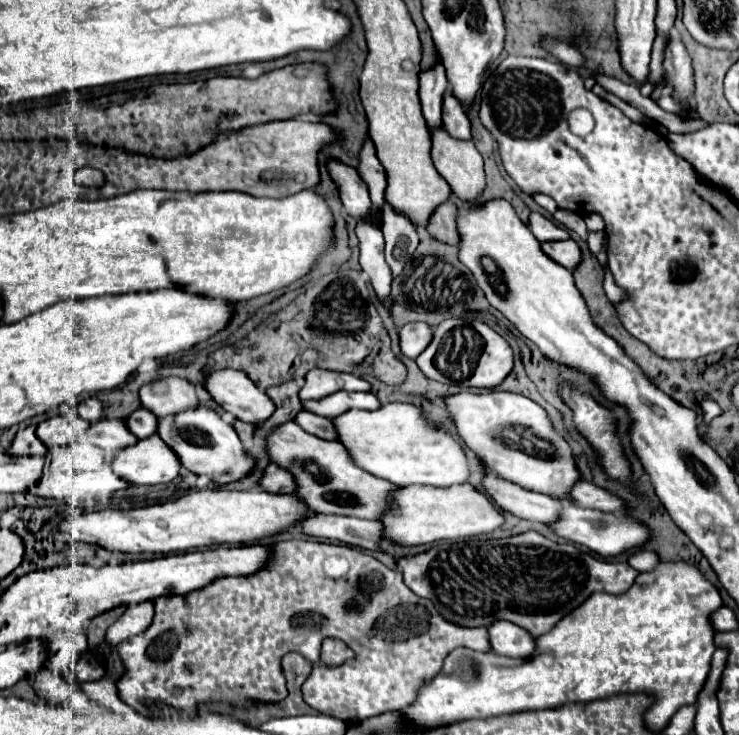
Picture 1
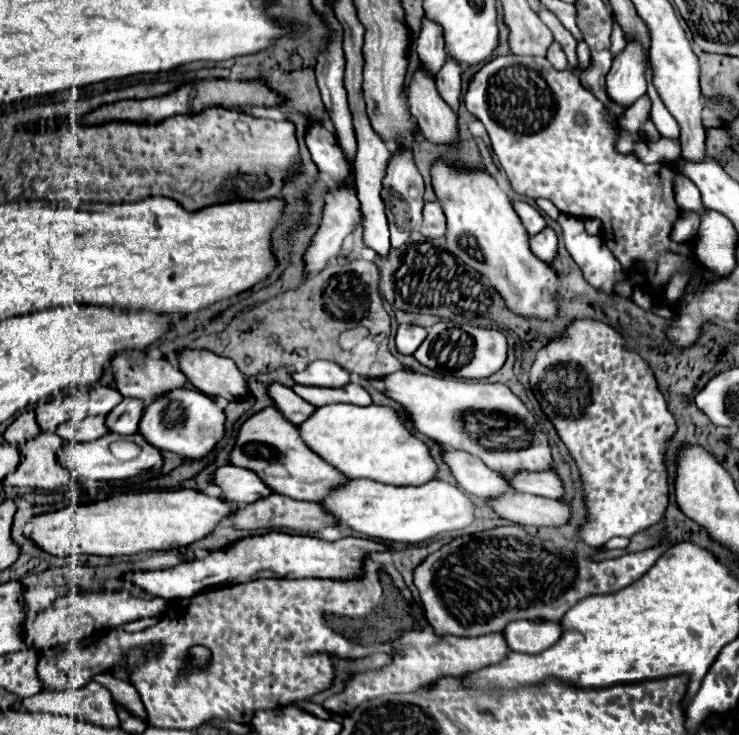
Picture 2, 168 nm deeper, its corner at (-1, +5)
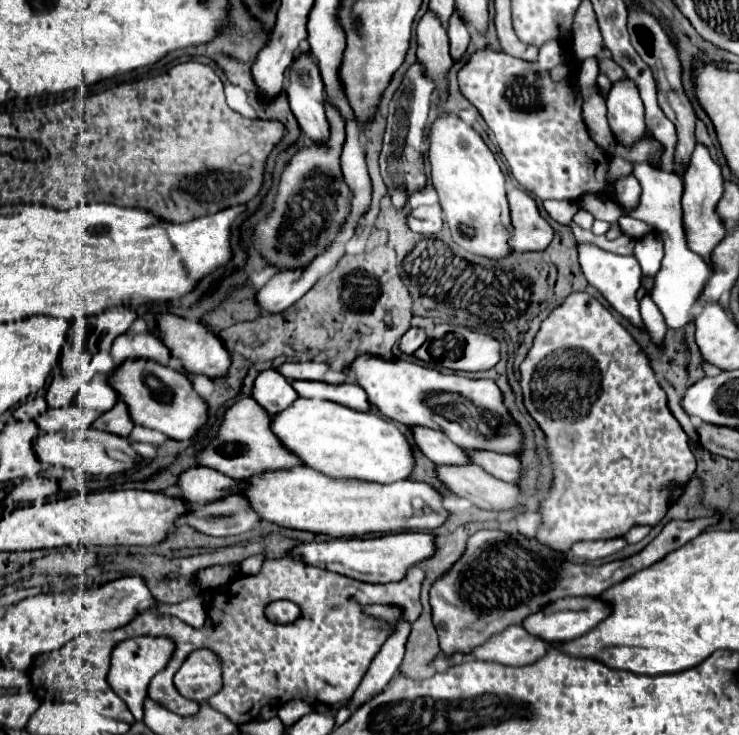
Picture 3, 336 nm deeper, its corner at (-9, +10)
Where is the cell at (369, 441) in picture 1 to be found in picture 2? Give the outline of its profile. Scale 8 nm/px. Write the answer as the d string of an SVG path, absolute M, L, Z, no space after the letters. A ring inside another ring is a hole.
M324 405L298 429L314 453L350 479L374 479L388 485L424 485L436 479L438 465L430 455L430 447L406 429L404 417L392 407Z

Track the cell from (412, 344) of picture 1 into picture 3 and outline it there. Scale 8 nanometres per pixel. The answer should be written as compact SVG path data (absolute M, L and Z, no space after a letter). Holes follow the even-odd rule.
M410 328L410 330L402 336L398 348L400 348L404 354L414 354L414 352L424 344L424 340L426 340L426 332L424 332L422 328Z

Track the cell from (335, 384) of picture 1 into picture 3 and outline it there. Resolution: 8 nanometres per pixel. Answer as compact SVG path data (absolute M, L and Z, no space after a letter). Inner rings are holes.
M286 362L276 368L288 382L294 380L318 380L318 382L328 382L328 384L342 384L346 382L344 372L334 372L328 368L324 362Z

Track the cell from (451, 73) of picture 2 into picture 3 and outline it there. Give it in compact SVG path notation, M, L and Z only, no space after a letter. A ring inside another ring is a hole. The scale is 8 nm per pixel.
M456 10L452 14L452 20L448 22L448 38L450 38L450 54L454 60L458 60L470 42L470 28L468 24L464 24L464 20L460 20L460 16L456 16Z

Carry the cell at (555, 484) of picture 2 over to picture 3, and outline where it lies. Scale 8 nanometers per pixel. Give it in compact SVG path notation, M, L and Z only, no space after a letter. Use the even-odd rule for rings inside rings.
M466 450L468 456L472 456L472 464L484 468L490 476L496 476L504 482L518 482L520 478L520 462L518 458L510 454L498 454L498 452L480 452L480 450Z

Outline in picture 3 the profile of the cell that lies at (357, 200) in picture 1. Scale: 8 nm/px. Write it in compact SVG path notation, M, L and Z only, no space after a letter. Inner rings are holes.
M300 54L294 58L294 62L288 68L288 86L286 86L286 96L290 102L290 108L300 124L300 128L304 128L304 134L308 138L312 138L314 142L326 140L328 138L328 120L326 120L326 112L324 112L324 84L322 78L318 74L318 66L312 60L310 54ZM304 68L310 72L312 76L312 86L310 88L302 88L298 84L298 76L296 72Z

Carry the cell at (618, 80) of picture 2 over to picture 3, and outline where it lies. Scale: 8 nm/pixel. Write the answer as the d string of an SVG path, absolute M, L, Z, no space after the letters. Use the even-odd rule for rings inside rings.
M630 78L612 84L606 106L608 124L614 138L620 140L620 144L636 144L636 140L640 140L646 132L644 104L636 84Z

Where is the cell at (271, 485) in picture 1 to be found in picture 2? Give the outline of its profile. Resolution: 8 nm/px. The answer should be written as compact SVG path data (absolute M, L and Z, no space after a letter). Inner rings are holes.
M236 465L218 467L214 473L214 483L222 489L222 497L238 507L250 505L260 497L272 495L268 485L264 485L264 481L256 477L256 473Z

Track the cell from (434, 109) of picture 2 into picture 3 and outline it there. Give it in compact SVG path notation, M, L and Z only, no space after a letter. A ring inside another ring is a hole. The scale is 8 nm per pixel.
M426 12L416 28L418 36L418 52L416 56L420 58L420 64L426 68L428 76L436 80L438 84L438 98L446 98L446 74L450 66L454 64L450 56L450 44L448 44L448 34L444 26L440 24L440 18L434 12Z

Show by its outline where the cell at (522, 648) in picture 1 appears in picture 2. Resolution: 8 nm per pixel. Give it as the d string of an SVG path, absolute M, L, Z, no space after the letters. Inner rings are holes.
M524 619L512 621L512 625L506 625L502 631L508 647L520 653L542 653L560 639L560 633L560 623Z

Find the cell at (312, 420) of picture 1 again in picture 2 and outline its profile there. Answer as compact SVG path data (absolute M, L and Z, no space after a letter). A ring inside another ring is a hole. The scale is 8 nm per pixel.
M272 383L268 387L268 393L270 397L274 399L276 403L276 409L282 411L284 417L288 417L288 421L292 421L294 425L300 425L304 423L308 417L312 417L312 413L316 411L314 405L308 405L308 401L304 401L302 397L298 397L292 389L284 387L284 385L278 385L278 383Z

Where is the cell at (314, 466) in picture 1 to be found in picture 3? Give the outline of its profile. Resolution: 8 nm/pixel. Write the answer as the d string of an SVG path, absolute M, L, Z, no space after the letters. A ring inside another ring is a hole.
M238 398L224 412L224 420L218 428L218 434L210 438L208 448L202 448L202 452L196 454L196 466L218 468L218 472L224 472L224 476L232 478L246 478L266 470L300 466L300 460L290 454L270 432L270 414L252 398Z

